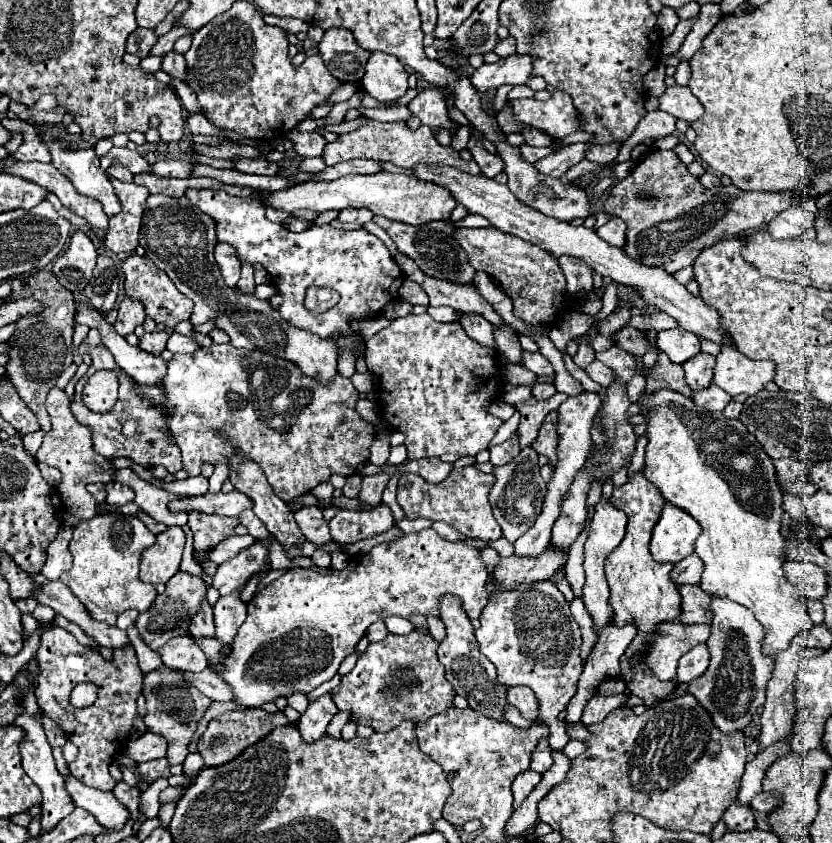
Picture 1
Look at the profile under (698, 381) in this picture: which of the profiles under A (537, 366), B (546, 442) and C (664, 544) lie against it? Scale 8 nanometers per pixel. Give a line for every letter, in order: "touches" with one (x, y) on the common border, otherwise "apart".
A: apart
B: apart
C: apart

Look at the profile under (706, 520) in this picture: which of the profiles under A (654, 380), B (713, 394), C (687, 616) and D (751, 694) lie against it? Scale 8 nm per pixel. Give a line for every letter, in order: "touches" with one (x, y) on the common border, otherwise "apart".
A: touches (668, 389)
B: touches (703, 407)
C: touches (705, 590)
D: touches (755, 619)

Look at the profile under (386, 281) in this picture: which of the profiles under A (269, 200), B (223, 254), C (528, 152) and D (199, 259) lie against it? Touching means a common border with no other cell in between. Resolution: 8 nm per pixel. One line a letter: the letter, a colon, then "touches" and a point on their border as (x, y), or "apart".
A: touches (255, 202)
B: touches (233, 249)
C: apart
D: touches (299, 328)

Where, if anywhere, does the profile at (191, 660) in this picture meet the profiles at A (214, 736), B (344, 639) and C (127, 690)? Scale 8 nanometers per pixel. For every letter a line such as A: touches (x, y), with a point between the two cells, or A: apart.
A: apart
B: touches (202, 650)
C: apart

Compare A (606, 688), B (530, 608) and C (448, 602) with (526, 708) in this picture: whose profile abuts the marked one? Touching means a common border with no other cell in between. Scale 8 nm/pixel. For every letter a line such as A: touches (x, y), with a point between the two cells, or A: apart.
A: apart
B: touches (531, 691)
C: touches (505, 695)

